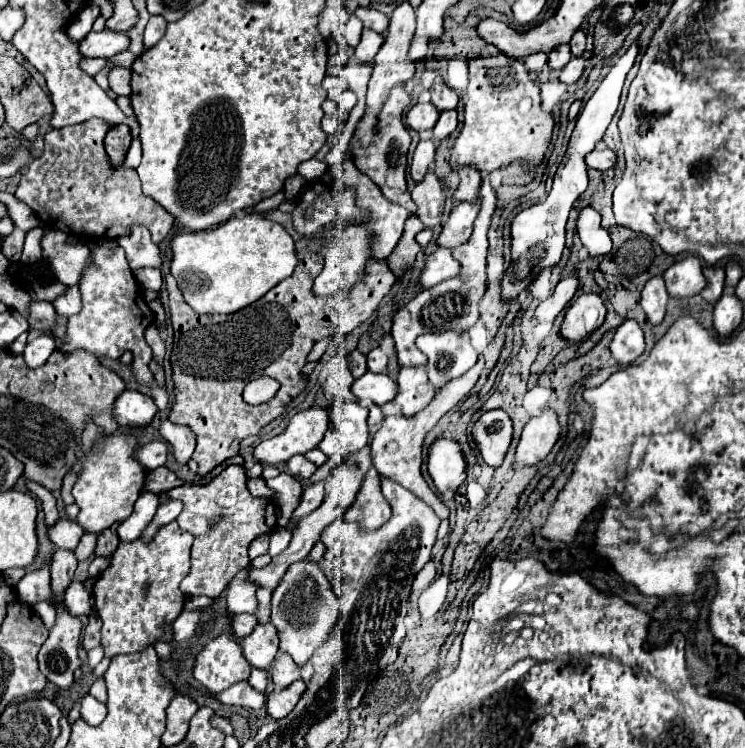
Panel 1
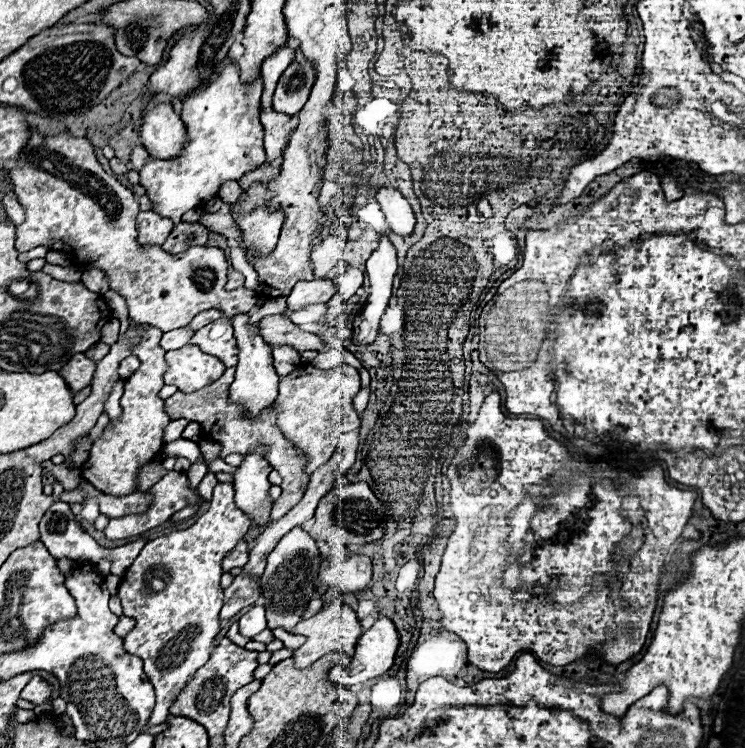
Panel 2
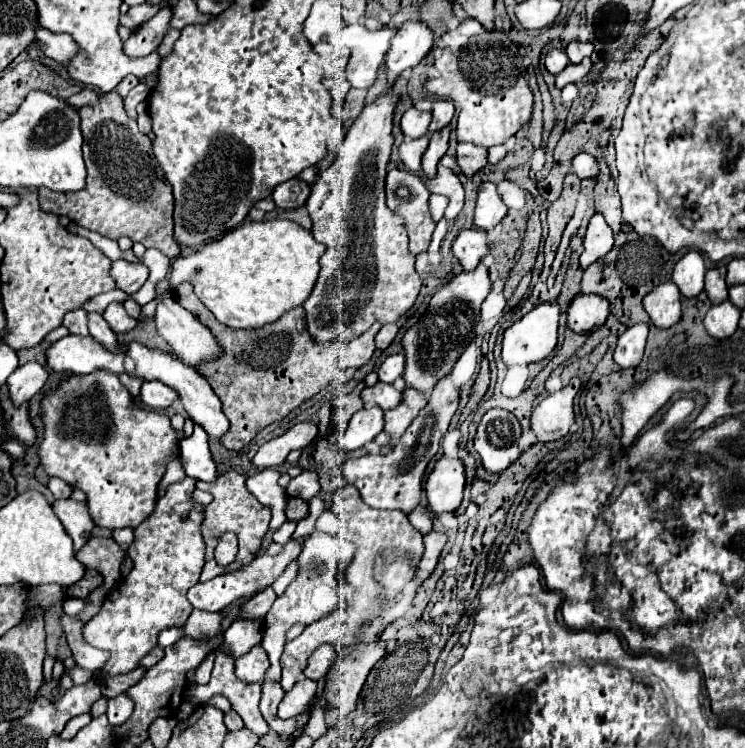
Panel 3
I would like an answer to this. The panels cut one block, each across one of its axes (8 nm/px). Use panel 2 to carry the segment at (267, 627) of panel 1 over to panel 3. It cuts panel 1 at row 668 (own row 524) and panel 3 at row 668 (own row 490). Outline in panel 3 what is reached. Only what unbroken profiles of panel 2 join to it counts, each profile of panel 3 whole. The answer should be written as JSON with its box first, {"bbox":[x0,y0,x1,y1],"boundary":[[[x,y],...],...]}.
{"bbox":[236,644,270,682],"boundary":[[[256,644],[244,656],[236,658],[236,676],[244,682],[262,682],[268,668],[270,668],[270,660],[260,644]]]}

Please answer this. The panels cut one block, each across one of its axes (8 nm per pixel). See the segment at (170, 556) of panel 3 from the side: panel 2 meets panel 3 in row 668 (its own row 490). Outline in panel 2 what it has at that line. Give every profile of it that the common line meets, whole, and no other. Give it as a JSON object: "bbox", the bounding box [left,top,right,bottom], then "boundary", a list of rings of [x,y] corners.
{"bbox":[80,320,170,496],"boundary":[[[128,320],[128,324],[142,328],[138,342],[130,348],[132,354],[138,356],[142,364],[124,382],[124,396],[120,400],[122,416],[104,428],[102,436],[92,444],[90,458],[80,468],[82,478],[86,482],[94,484],[98,490],[110,496],[128,496],[136,490],[138,468],[152,462],[152,458],[160,452],[160,448],[164,446],[162,442],[164,428],[170,424],[170,418],[166,418],[166,412],[164,412],[164,400],[158,398],[158,392],[164,386],[162,374],[166,372],[166,366],[168,366],[164,360],[166,352],[160,348],[162,332],[154,326],[138,324],[134,320]]]}

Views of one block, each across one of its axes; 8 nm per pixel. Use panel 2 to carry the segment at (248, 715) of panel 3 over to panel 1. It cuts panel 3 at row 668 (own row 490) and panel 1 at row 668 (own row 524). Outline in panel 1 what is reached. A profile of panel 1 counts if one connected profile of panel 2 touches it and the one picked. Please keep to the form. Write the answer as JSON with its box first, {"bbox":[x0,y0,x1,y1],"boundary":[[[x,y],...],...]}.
{"bbox":[192,632,250,694],"boundary":[[[226,632],[220,638],[210,640],[196,654],[192,674],[204,688],[216,694],[250,676],[250,668],[242,656],[242,648],[234,640],[234,634]]]}

